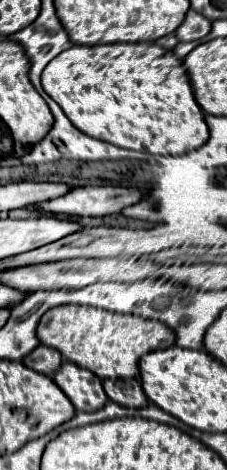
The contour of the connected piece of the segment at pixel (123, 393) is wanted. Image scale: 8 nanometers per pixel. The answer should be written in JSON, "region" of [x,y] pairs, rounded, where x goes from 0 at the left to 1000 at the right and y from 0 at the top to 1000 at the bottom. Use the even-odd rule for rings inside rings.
{"region":[[[471,806],[454,811],[463,836],[489,853],[542,862],[542,866],[586,866],[586,870],[630,870],[648,866],[656,849],[630,836],[630,823],[612,811],[524,811],[524,806]]]}

